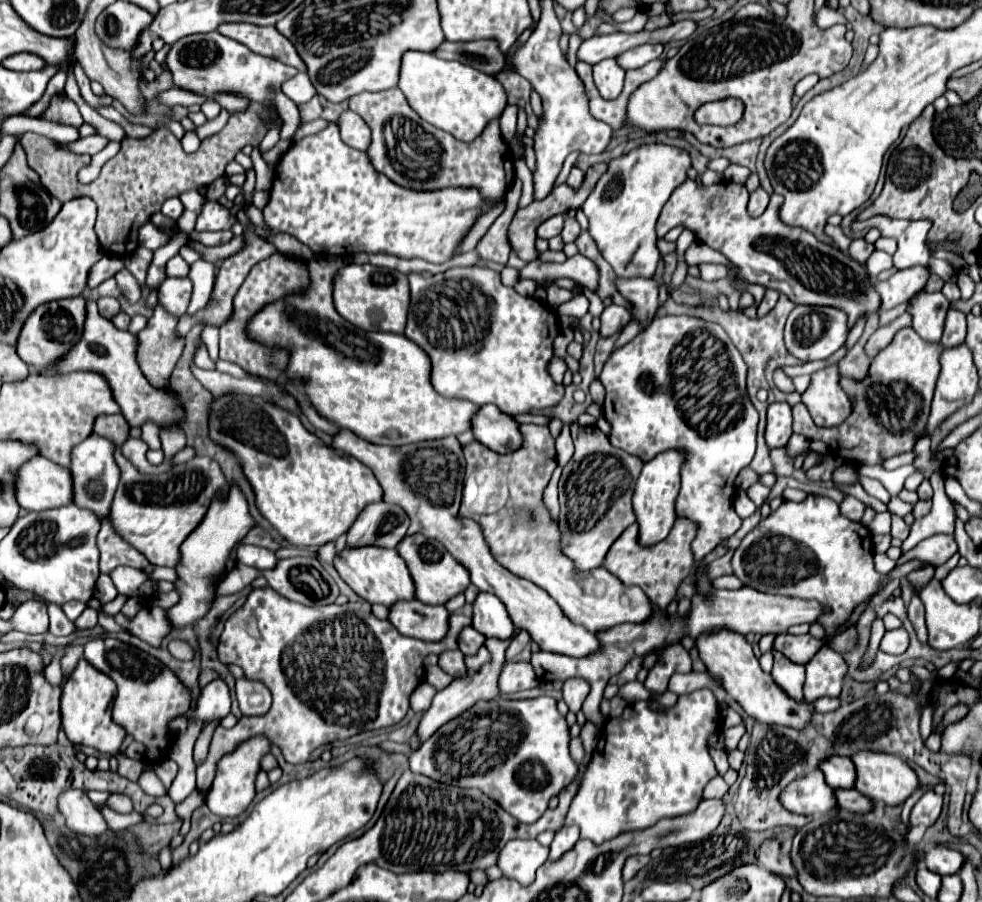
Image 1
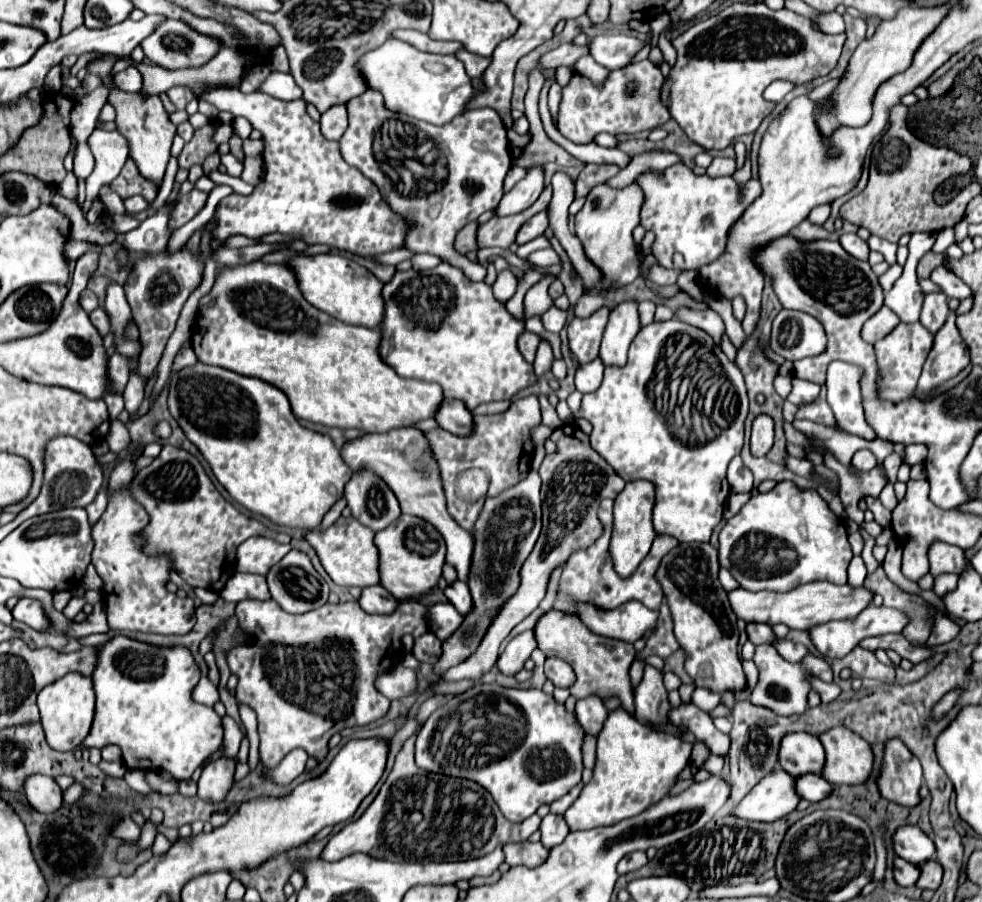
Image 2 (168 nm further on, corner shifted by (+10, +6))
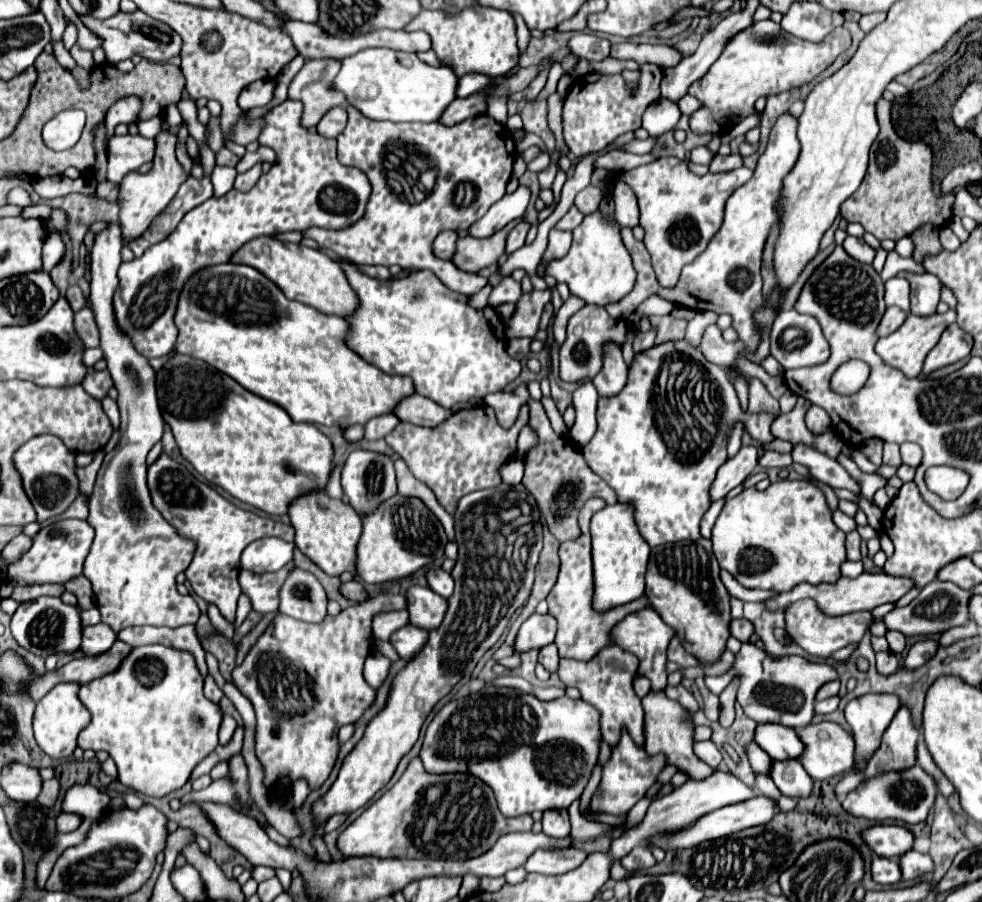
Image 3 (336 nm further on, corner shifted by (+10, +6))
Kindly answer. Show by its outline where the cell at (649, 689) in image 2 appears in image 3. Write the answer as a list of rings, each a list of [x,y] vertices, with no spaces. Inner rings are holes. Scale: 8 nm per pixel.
[[[650,692],[646,698],[642,698],[642,706],[644,706],[644,714],[646,714],[646,744],[644,744],[646,754],[648,756],[664,754],[666,764],[676,766],[690,780],[708,778],[714,772],[714,768],[710,768],[702,760],[698,760],[696,754],[692,752],[692,730],[694,730],[692,716],[684,708],[680,708],[678,702],[668,700],[664,692]]]

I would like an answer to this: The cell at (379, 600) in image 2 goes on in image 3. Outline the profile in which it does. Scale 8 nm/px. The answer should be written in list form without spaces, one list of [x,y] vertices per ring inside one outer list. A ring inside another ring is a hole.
[[[350,580],[350,582],[340,584],[340,594],[352,602],[364,602],[366,600],[366,592],[358,580]]]

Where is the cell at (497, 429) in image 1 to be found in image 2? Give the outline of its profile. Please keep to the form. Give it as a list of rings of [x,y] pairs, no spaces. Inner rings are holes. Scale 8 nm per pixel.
[[[446,400],[436,412],[436,420],[440,428],[458,436],[466,436],[470,434],[470,428],[474,428],[474,414],[462,404],[462,400]]]

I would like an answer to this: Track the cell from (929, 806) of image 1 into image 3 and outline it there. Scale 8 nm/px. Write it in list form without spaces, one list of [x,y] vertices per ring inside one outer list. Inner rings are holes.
[[[900,706],[888,730],[884,732],[882,744],[878,752],[868,762],[862,772],[846,772],[840,784],[836,786],[836,796],[842,798],[850,790],[854,790],[862,780],[872,778],[886,770],[904,770],[916,764],[916,742],[920,738],[918,726],[912,722],[912,714],[908,706]]]

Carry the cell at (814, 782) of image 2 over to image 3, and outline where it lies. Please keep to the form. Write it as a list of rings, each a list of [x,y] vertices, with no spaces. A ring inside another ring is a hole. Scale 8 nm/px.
[[[772,760],[770,778],[780,788],[780,792],[790,798],[808,796],[812,792],[812,778],[798,760]]]

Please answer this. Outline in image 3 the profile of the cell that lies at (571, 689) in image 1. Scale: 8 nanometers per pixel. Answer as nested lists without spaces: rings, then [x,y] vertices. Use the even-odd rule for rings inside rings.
[[[546,644],[540,648],[540,656],[538,656],[540,664],[548,670],[548,672],[556,672],[558,670],[558,648],[556,644]]]

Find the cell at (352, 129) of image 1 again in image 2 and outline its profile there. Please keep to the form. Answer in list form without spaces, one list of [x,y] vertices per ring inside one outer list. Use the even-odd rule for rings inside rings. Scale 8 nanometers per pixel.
[[[336,104],[334,108],[328,108],[320,118],[322,134],[328,140],[340,140],[342,134],[346,132],[346,124],[348,124],[348,114],[344,104]]]

